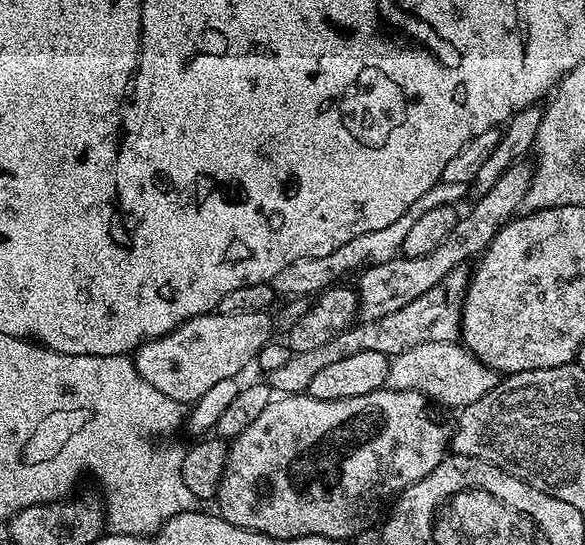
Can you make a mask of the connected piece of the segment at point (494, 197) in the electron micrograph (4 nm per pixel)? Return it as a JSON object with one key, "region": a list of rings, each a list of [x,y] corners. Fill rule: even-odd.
{"region":[[[519,161],[511,165],[503,176],[500,177],[496,185],[488,190],[488,193],[473,200],[474,208],[470,212],[463,214],[458,223],[448,233],[444,240],[444,245],[432,249],[424,257],[412,257],[407,259],[399,257],[387,263],[371,263],[357,276],[356,290],[358,292],[358,310],[363,320],[379,319],[388,317],[388,313],[396,313],[396,309],[404,309],[404,305],[416,301],[416,297],[421,297],[428,293],[452,269],[469,264],[469,259],[481,256],[486,250],[486,246],[496,237],[496,233],[511,217],[522,207],[524,197],[532,185],[534,167],[526,161]],[[514,211],[514,212],[513,212]],[[474,255],[474,256],[473,256]]]}

